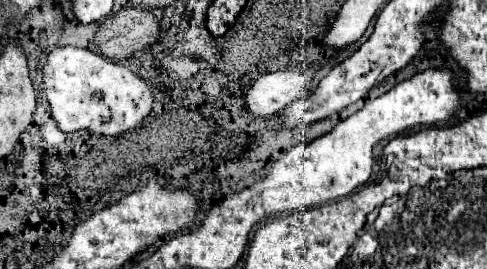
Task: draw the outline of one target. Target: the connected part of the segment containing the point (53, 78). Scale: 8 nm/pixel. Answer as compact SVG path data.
M54 49L48 55L42 79L52 117L66 133L86 129L104 137L120 137L138 127L154 107L154 93L144 79L134 75L128 67L104 59L88 49Z

